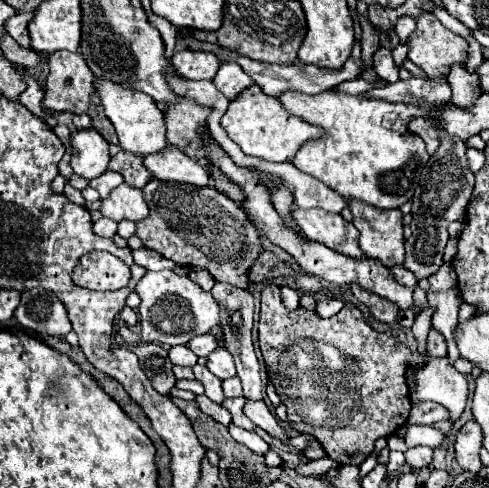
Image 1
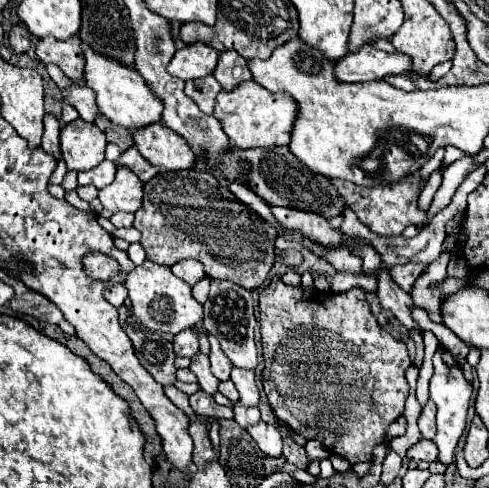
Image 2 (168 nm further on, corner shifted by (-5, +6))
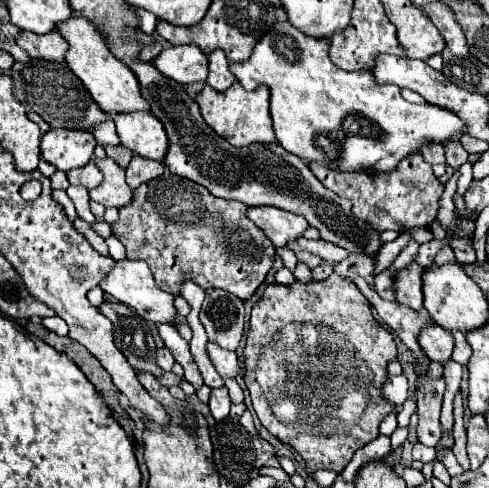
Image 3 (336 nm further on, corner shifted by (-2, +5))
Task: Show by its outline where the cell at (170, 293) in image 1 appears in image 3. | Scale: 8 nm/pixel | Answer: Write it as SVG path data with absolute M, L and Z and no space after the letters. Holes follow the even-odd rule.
M122 259L116 261L114 269L102 279L100 289L108 295L112 295L118 303L124 303L128 307L132 307L142 319L154 319L154 321L162 321L162 323L172 323L176 317L176 309L174 309L174 295L162 291L156 287L154 279L152 279L152 271L144 261L130 261L130 259Z

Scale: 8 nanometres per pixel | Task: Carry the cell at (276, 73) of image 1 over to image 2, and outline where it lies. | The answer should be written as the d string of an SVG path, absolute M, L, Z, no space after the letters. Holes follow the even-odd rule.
M363 44L355 52L345 54L345 58L335 62L335 78L339 82L369 82L369 80L381 80L383 76L389 76L389 74L409 74L409 72L415 72L411 68L409 56L399 54L399 52L391 52L391 54L381 52L381 50L375 50L373 46L367 46L367 44Z

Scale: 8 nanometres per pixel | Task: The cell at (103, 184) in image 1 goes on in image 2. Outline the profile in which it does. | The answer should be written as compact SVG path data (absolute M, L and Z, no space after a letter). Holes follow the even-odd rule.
M103 160L101 166L95 166L89 172L79 172L79 184L93 184L95 188L103 188L103 186L113 182L115 172L117 172L115 162Z

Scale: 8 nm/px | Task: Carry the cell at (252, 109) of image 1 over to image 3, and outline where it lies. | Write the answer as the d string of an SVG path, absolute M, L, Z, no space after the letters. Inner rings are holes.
M238 81L224 93L218 93L210 85L206 85L196 95L196 103L200 107L204 121L234 147L246 147L252 143L272 143L274 141L268 99L270 99L270 91L266 85L260 85L256 91L248 93L248 91L244 91L244 87Z

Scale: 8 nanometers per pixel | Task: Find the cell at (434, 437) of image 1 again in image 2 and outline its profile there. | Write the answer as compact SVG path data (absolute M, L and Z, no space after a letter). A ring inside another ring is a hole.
M441 344L435 350L433 356L433 376L431 376L431 384L429 384L429 392L431 392L431 400L437 404L437 434L433 438L433 442L439 448L439 460L449 466L453 462L453 452L455 446L465 430L465 418L467 418L467 408L469 408L469 400L473 394L473 386L471 382L463 376L457 360L453 358L453 354L443 348Z

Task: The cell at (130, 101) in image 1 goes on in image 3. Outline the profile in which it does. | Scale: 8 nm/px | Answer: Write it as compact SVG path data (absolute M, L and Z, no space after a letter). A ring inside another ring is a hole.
M72 15L72 19L56 23L56 29L68 41L68 51L64 57L66 65L84 83L84 87L88 89L92 99L102 107L102 111L106 111L108 115L130 113L130 111L150 111L150 107L146 107L146 101L140 95L140 87L134 73L122 61L114 59L110 51L106 51L106 43L100 31L94 27L94 23L90 23L84 17Z

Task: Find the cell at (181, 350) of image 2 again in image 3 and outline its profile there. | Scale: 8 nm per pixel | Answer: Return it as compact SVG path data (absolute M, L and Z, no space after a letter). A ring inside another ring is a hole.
M162 347L162 349L156 349L156 363L158 363L160 369L170 371L172 363L174 363L174 357L170 355L170 351L166 351L166 347Z

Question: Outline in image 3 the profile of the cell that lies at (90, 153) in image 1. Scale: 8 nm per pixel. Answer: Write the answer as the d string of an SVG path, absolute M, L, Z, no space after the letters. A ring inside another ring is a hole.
M50 129L42 135L40 155L60 171L70 171L88 163L94 155L96 139L90 131Z

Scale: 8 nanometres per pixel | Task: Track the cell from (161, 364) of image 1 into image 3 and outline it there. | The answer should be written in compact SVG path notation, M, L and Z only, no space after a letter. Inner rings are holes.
M104 301L98 307L98 311L112 321L112 325L114 325L114 345L122 351L122 355L128 359L128 363L134 369L154 373L154 377L164 387L180 385L182 377L178 377L174 373L158 371L158 367L154 367L156 345L154 345L152 331L142 317L138 317L124 303L112 303L112 301Z

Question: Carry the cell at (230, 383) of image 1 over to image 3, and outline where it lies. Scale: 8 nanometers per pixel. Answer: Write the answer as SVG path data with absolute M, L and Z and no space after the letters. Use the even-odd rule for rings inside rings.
M222 387L222 389L212 389L208 405L216 421L226 419L228 413L230 413L230 397L228 397L226 387Z

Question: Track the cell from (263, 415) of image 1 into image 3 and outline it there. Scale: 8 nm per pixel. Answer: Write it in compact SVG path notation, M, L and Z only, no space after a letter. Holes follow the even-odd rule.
M208 341L208 343L206 343L206 353L208 353L212 365L216 367L216 371L220 373L222 379L226 379L226 377L236 377L236 373L238 373L238 357L236 357L234 351L222 349L222 347L218 347L216 343Z

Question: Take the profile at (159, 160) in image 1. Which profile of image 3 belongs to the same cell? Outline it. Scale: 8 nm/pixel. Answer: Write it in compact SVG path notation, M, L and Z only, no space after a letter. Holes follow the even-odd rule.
M150 111L116 113L112 121L124 147L136 155L162 161L166 153L166 131Z

